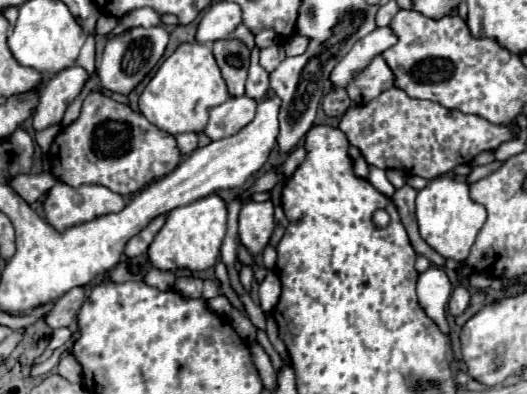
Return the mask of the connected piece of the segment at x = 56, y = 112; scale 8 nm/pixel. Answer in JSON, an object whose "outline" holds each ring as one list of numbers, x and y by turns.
{"outline":[[81,66,61,70,51,76,39,90,39,104,33,114,33,128,43,130,51,124,59,124,67,106,81,94,89,74]]}

